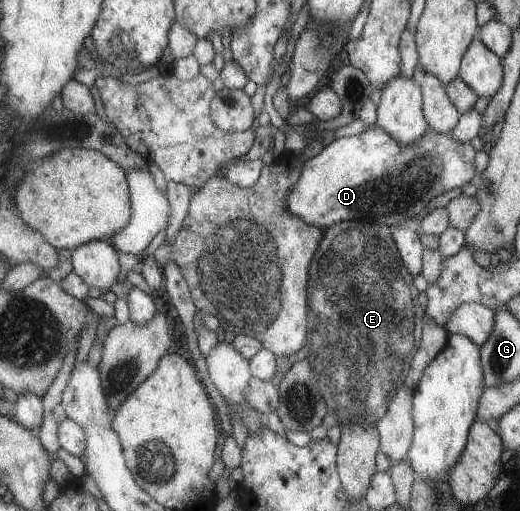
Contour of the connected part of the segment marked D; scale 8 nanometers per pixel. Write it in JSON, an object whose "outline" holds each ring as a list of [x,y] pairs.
{"outline":[[[370,126],[370,128],[367,128],[358,135],[336,138],[330,144],[324,146],[315,156],[308,158],[303,163],[299,179],[296,180],[296,183],[292,186],[290,193],[287,195],[287,208],[293,216],[299,217],[303,222],[307,222],[308,225],[319,227],[322,230],[340,220],[357,219],[368,219],[381,226],[394,227],[396,224],[400,223],[400,221],[411,220],[411,218],[413,218],[430,199],[436,197],[436,195],[441,194],[443,191],[451,190],[454,187],[461,187],[469,183],[474,175],[474,154],[475,150],[470,142],[456,141],[455,138],[450,135],[450,132],[440,133],[427,129],[426,135],[415,144],[402,145],[397,142],[395,138],[390,137],[381,127],[376,126],[374,129]]]}

